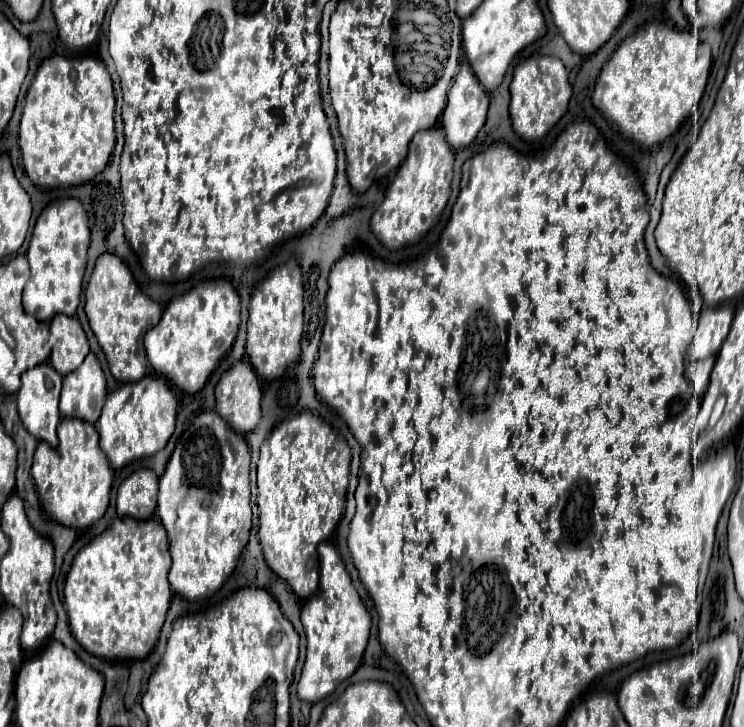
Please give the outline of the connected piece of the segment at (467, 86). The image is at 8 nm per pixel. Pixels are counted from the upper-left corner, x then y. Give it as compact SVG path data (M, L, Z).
M464 61L460 65L460 71L458 75L454 77L454 83L450 87L450 93L448 93L448 103L446 103L446 109L442 113L442 125L444 125L444 133L448 137L448 143L452 145L452 149L458 149L458 147L466 147L470 145L478 131L484 127L486 123L486 113L488 113L488 103L490 103L490 97L486 93L486 89L480 85L478 77L474 77L476 73L472 73L472 65L468 65L468 61Z

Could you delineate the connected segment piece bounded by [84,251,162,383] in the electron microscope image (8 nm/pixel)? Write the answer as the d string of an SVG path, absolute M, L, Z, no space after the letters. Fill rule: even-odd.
M106 251L100 259L96 259L94 271L86 285L84 311L88 315L90 329L94 331L102 351L106 353L106 361L112 375L122 383L140 381L148 369L142 337L152 325L156 325L156 321L160 321L162 307L140 291L128 263L120 255Z

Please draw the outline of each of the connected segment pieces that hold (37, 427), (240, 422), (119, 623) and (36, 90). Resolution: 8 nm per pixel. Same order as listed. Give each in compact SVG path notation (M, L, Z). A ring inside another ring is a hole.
M46 361L36 365L34 369L28 369L22 375L22 385L16 393L18 399L18 413L20 419L24 423L24 427L36 437L46 441L48 445L56 447L58 445L58 437L56 437L56 427L60 421L60 409L58 409L58 401L60 401L60 389L62 389L62 375Z
M238 361L222 373L214 397L216 413L236 429L236 433L250 433L258 425L262 385L246 361Z
M116 517L112 525L84 545L72 561L64 587L64 607L68 609L68 623L76 641L92 655L106 659L146 657L166 619L166 611L172 599L172 587L168 585L168 569L172 565L168 549L168 533L160 521L138 521L132 517Z
M54 55L42 61L28 89L20 119L20 151L26 175L38 187L80 185L98 175L114 149L114 89L98 57Z

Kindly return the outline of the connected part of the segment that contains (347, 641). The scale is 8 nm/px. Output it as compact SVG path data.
M324 541L318 551L320 585L318 591L304 603L300 613L300 621L308 637L308 653L298 681L298 697L310 703L328 697L344 679L348 679L358 669L370 635L370 615L356 587L352 585L350 573L346 571L338 549L330 541Z

